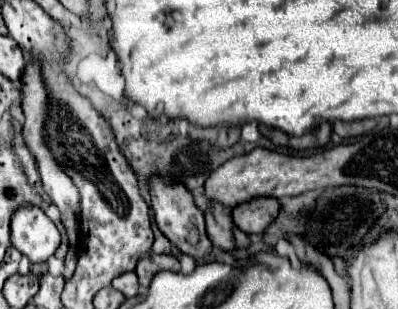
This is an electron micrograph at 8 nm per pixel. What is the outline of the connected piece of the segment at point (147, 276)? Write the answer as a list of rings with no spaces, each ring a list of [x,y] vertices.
[[[143,254],[135,266],[135,272],[137,272],[137,278],[139,278],[139,284],[141,288],[145,290],[153,278],[155,272],[159,270],[173,270],[173,272],[179,272],[179,260],[173,258],[173,256],[167,256],[167,254]]]

